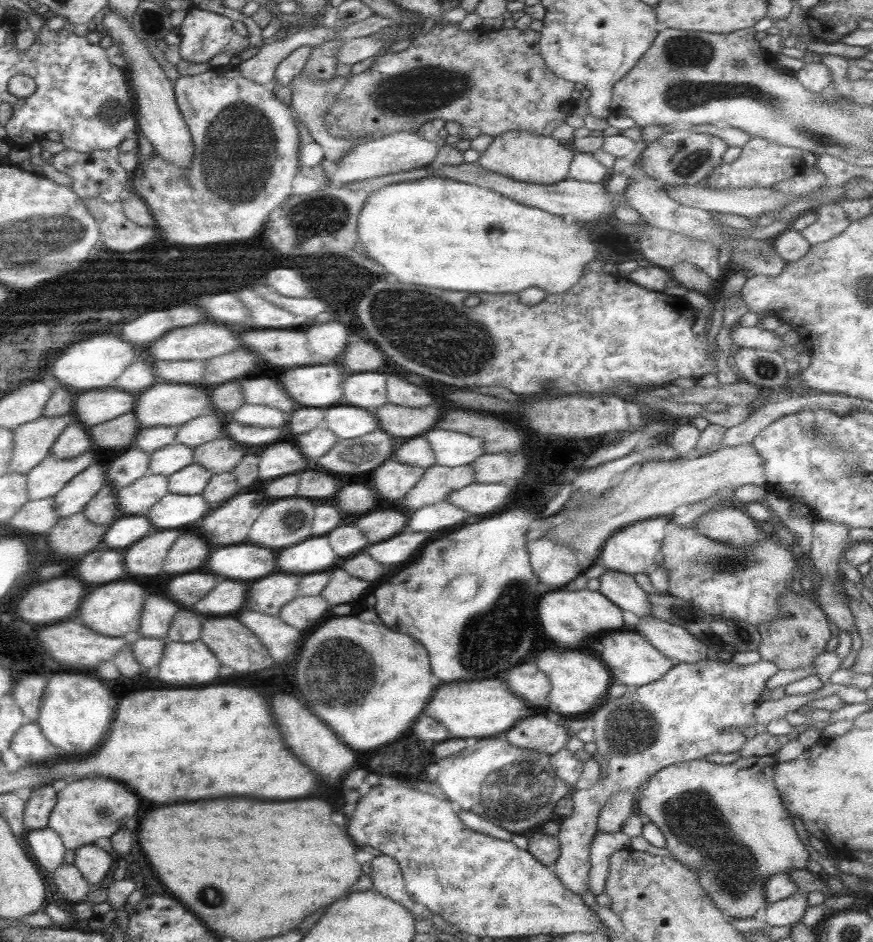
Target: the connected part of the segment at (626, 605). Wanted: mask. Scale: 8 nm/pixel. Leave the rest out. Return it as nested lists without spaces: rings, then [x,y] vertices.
[[[606,570],[599,576],[597,591],[623,612],[632,612],[637,618],[651,616],[649,595],[628,574]]]

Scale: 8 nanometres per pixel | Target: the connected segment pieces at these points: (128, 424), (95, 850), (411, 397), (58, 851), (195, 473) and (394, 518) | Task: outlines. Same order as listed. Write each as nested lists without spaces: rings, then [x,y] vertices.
[[[133,412],[116,416],[97,426],[91,426],[89,440],[91,446],[99,448],[129,448],[135,434],[138,432],[135,415]]]
[[[93,844],[83,845],[74,850],[73,866],[89,885],[100,883],[111,868],[111,863],[111,856]]]
[[[386,376],[385,386],[386,403],[393,406],[407,408],[421,408],[433,403],[433,398],[427,390],[413,386],[407,380],[397,376]]]
[[[49,827],[28,831],[25,840],[31,852],[32,861],[42,870],[51,872],[63,864],[66,848],[63,847],[59,835]]]
[[[191,463],[167,477],[167,492],[179,495],[201,494],[211,472],[198,464]]]
[[[379,510],[379,512],[371,512],[367,516],[361,516],[355,526],[367,538],[369,544],[391,538],[395,534],[402,532],[407,517],[401,512],[393,512],[393,510]]]

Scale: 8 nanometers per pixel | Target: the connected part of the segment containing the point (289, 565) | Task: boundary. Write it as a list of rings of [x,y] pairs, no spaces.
[[[326,536],[310,537],[299,544],[281,550],[277,556],[277,568],[289,574],[323,572],[335,562],[335,553],[329,547]]]

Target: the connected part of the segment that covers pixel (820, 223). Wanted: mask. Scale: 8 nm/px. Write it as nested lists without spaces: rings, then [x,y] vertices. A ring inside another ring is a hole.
[[[838,203],[818,206],[812,211],[815,214],[815,221],[800,231],[801,236],[810,245],[816,245],[837,236],[850,223],[845,211]]]

